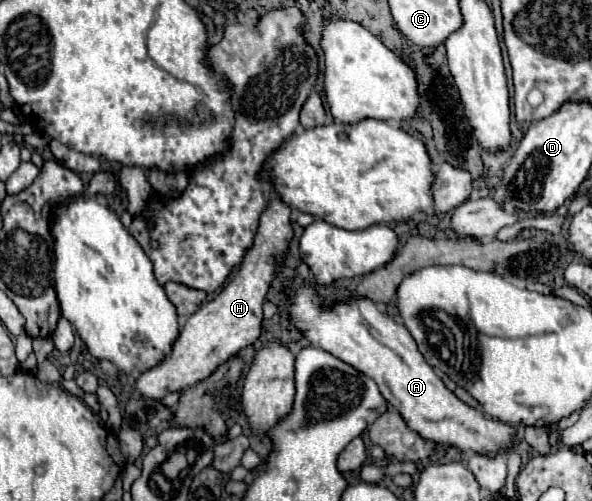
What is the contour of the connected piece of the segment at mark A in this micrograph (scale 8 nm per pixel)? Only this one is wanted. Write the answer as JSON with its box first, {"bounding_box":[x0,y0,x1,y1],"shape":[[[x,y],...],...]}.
{"bounding_box":[287,286,517,456],"shape":[[[303,286],[297,292],[287,290],[287,294],[291,296],[289,312],[295,326],[315,346],[373,378],[383,398],[399,410],[405,424],[421,438],[485,456],[495,456],[499,450],[517,446],[517,430],[501,420],[487,418],[481,410],[461,402],[427,364],[409,330],[397,324],[371,300],[343,298],[333,306],[325,306],[321,298],[315,302],[317,292],[311,286]]]}

